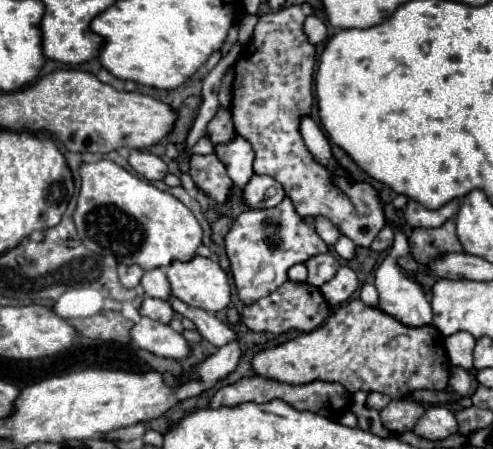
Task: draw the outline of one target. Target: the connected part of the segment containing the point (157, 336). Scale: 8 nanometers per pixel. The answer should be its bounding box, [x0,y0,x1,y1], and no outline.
[130,317,188,359]

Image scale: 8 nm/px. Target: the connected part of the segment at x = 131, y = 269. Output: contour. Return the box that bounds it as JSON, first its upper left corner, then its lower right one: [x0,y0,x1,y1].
[118,265,144,287]

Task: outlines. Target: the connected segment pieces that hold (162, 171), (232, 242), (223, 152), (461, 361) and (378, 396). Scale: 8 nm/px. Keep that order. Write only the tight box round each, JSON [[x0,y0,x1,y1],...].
[[128,151,168,181],[224,197,328,305],[214,133,254,187],[444,333,476,373],[366,393,390,411]]

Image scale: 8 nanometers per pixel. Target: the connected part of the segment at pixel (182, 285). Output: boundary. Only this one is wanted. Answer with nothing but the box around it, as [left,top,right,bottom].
[166,255,230,311]

